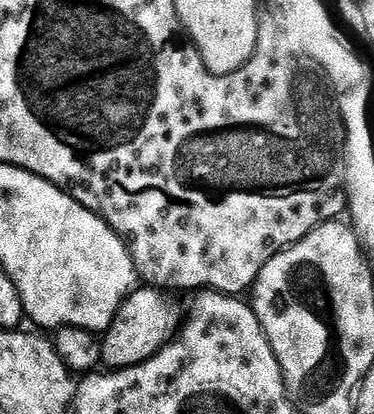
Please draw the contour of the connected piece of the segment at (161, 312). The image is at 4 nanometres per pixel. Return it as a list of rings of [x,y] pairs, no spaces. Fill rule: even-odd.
[[[144,285],[133,290],[120,306],[116,320],[103,332],[103,362],[112,369],[133,367],[154,358],[163,347],[173,342],[186,319],[185,308],[180,308],[180,303],[176,299],[179,298],[175,294],[158,287]]]

